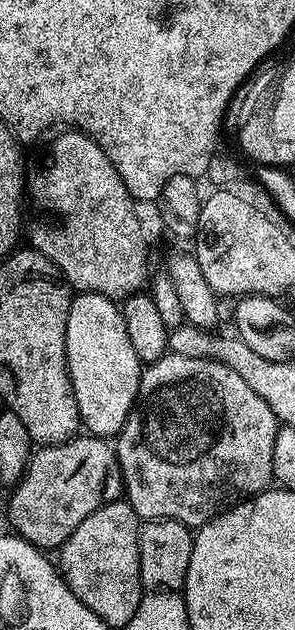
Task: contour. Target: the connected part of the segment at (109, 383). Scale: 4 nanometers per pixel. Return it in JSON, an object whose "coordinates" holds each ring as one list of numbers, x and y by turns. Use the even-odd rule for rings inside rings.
{"coordinates":[[78,293,69,306,65,346,82,427,100,438,118,437,135,404,141,375,141,362,129,343,122,307,101,294]]}

